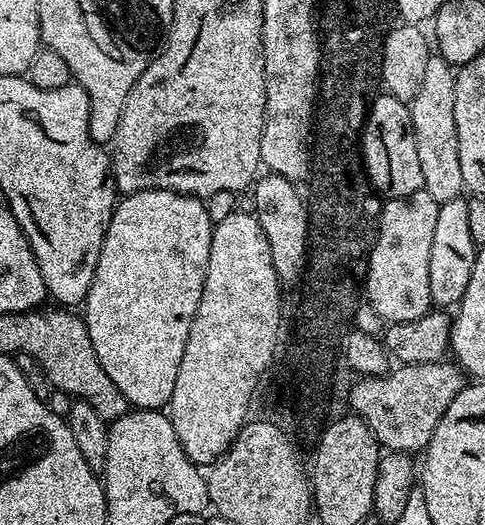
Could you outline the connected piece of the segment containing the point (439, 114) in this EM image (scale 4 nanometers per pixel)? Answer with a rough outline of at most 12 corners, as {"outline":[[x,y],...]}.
{"outline":[[430,54],[409,103],[423,189],[462,198],[456,80]]}

